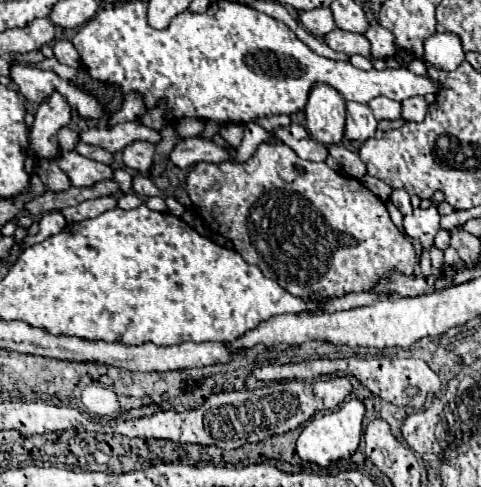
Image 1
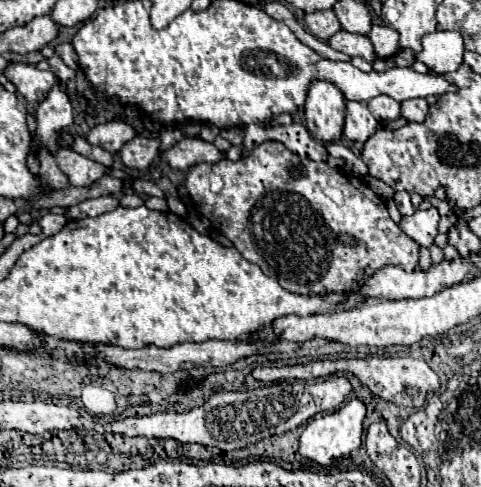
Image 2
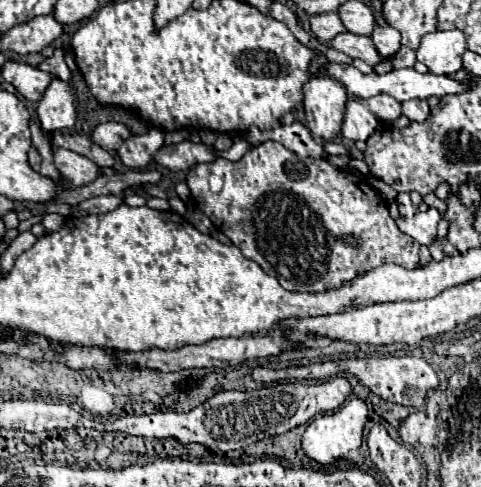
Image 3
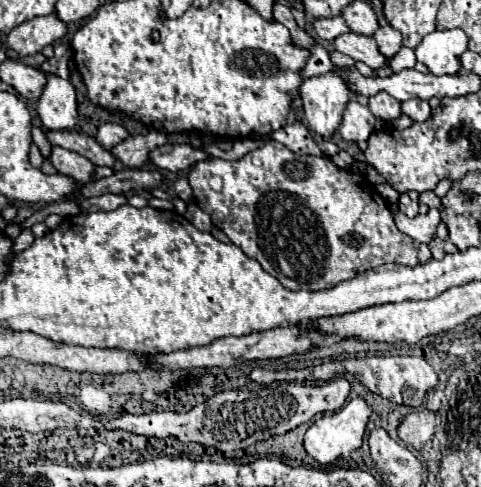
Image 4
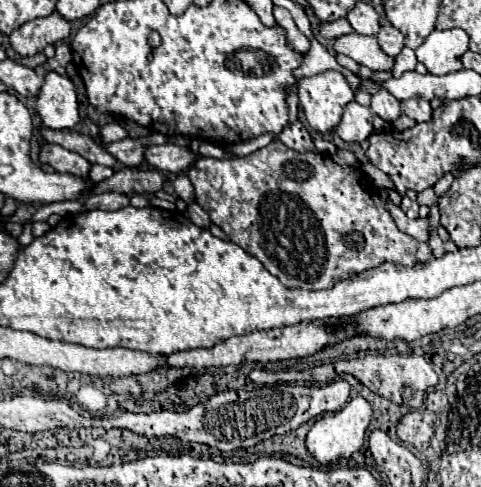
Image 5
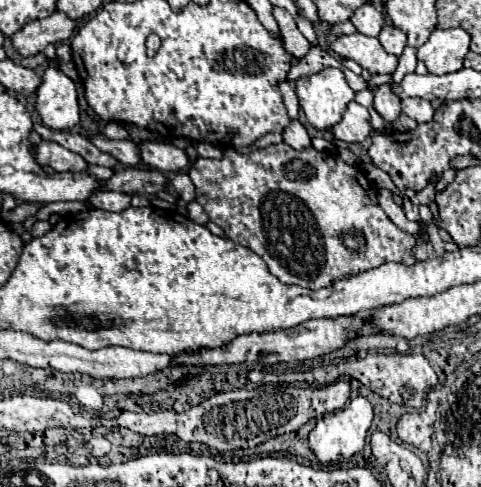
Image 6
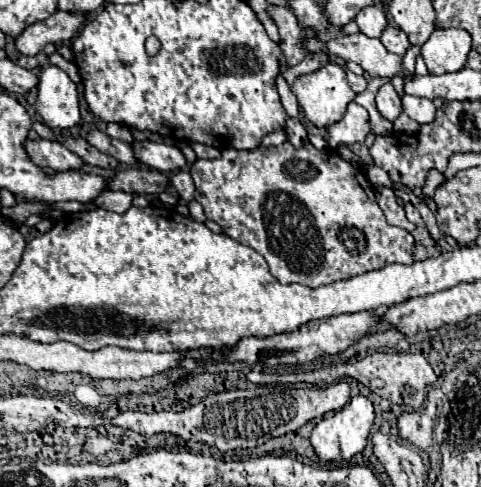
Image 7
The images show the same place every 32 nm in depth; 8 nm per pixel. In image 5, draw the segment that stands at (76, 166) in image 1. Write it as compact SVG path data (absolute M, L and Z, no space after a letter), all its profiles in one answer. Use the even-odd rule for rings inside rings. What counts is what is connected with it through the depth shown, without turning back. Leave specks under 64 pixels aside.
M46 144L40 150L40 160L44 164L50 164L56 172L64 172L64 174L74 174L80 178L88 178L88 170L90 170L90 162L86 158L82 158L76 152L70 152L58 144Z

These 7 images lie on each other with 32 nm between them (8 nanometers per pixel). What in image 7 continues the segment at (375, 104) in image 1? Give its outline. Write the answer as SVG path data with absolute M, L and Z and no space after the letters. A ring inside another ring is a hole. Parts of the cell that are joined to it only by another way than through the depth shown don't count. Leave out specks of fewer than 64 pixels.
M384 84L384 86L376 92L376 108L378 108L378 112L380 112L386 120L390 120L390 122L394 122L394 120L398 118L398 114L402 112L400 96L398 96L398 92L394 90L392 84Z

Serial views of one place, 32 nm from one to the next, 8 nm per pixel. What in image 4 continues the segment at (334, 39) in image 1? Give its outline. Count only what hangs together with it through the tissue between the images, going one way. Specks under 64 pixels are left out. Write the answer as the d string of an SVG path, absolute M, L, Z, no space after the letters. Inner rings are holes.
M354 32L340 34L335 39L335 50L368 64L374 70L388 64L388 60L384 56L380 56L380 50L376 48L376 42L370 36L362 36L362 34L354 34Z

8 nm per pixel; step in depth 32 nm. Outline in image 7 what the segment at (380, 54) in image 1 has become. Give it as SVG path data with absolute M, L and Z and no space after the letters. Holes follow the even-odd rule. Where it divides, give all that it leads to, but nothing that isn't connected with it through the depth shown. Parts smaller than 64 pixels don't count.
M396 26L384 28L384 32L382 32L382 36L380 36L380 42L386 46L388 52L394 52L394 54L398 54L398 56L402 56L402 54L410 48L408 36L406 36L400 28L396 28Z

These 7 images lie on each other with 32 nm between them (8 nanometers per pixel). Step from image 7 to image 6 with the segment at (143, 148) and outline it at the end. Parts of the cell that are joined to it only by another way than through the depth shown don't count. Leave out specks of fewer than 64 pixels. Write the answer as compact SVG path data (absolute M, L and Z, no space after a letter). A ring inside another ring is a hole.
M142 142L140 144L142 162L160 170L160 172L182 172L188 168L190 158L184 150L174 144L158 144L158 142Z

